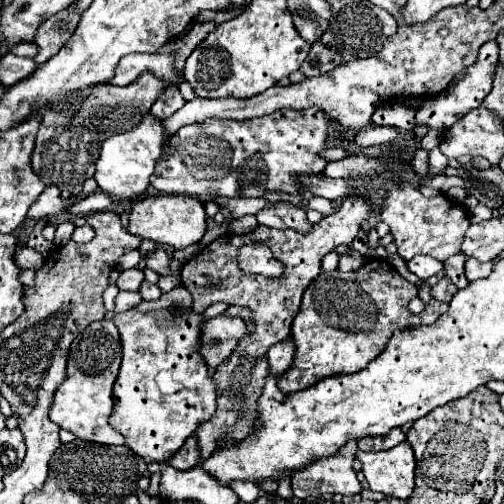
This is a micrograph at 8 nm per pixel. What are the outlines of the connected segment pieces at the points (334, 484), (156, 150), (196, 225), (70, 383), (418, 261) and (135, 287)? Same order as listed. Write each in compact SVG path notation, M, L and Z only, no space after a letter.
M357 441L347 443L341 451L337 451L331 459L319 459L319 463L311 463L293 475L293 495L299 499L305 497L321 497L325 493L341 493L341 495L357 495L361 491L361 483L353 469L353 461L357 455Z
M145 115L139 123L139 127L133 127L127 133L111 135L103 145L101 145L101 157L97 161L97 171L95 179L99 187L109 193L111 197L135 197L141 195L149 187L149 177L161 157L161 147L165 141L165 129L163 121L155 119L155 115Z
M157 195L157 197L141 199L133 205L127 231L131 235L169 245L173 249L185 249L201 241L201 237L207 231L205 221L207 221L207 213L201 199L189 195Z
M101 319L91 323L81 335L71 343L69 361L67 361L67 379L55 391L53 407L49 417L61 429L75 433L79 439L121 445L123 435L113 435L109 417L113 413L113 385L121 365L121 337L113 321Z
M415 255L413 259L407 261L407 267L411 273L415 273L421 281L427 281L431 275L437 275L443 269L443 263L437 261L435 257L427 255Z
M127 269L121 273L121 277L117 279L117 287L123 289L123 291L139 291L141 283L145 281L145 275L143 275L143 269Z

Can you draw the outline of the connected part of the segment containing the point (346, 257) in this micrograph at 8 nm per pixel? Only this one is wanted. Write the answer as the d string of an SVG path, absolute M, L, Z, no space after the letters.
M349 251L349 253L343 253L339 257L339 271L355 271L359 267L363 267L367 263L367 257L357 253L357 251Z

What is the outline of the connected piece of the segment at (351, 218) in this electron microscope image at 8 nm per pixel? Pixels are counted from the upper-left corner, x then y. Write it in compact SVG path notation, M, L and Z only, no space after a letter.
M347 197L343 199L341 209L329 217L323 217L321 223L313 225L313 231L309 235L291 229L279 231L265 227L267 231L263 243L271 249L275 259L279 259L285 265L281 279L267 279L265 275L247 275L239 267L237 255L239 249L249 243L247 235L227 233L215 239L211 245L207 245L201 253L185 261L181 269L181 283L193 295L195 313L203 313L209 305L217 301L239 305L253 313L253 333L243 335L239 347L235 347L229 359L223 361L213 375L213 381L217 385L217 411L207 423L199 425L195 433L201 445L201 459L207 459L207 455L211 455L221 437L231 435L233 439L243 439L251 431L257 419L255 401L267 377L267 349L289 337L291 323L299 313L303 291L321 273L321 259L337 245L349 245L361 229L361 223L367 219L369 203L359 197Z

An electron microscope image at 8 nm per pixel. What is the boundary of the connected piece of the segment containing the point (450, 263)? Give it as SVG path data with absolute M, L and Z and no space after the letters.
M459 253L459 255L453 255L451 259L445 261L445 263L447 263L447 271L445 271L445 275L453 281L453 285L455 285L457 289L463 289L463 287L469 285L467 277L465 277L465 269L463 269L465 259L467 259L467 255Z

